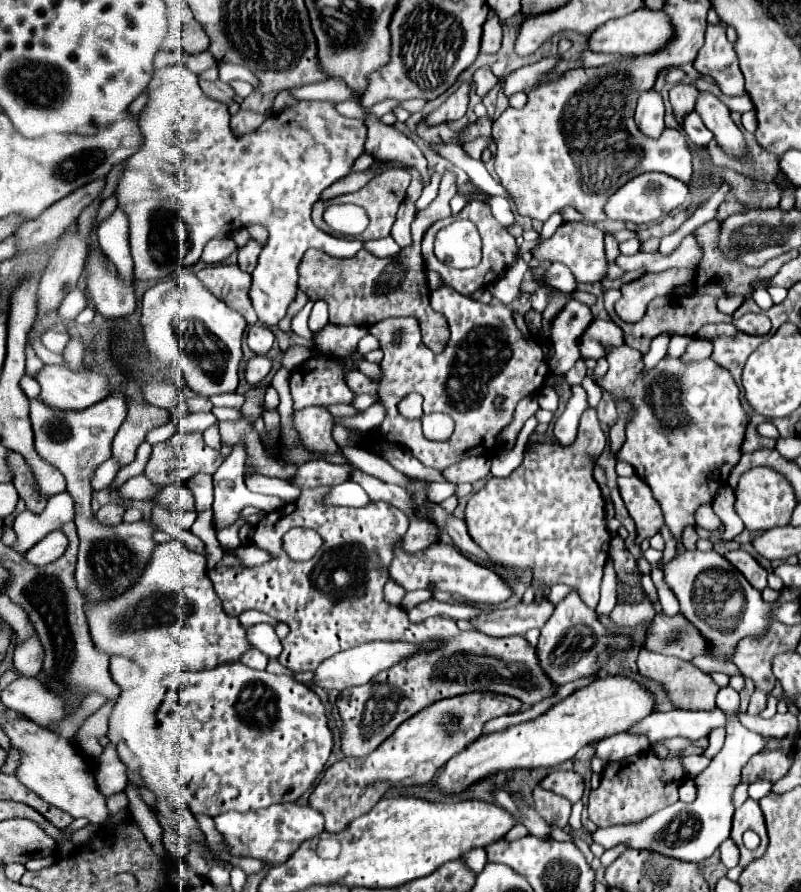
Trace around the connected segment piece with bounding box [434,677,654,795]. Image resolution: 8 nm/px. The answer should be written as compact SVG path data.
M626 677L596 679L592 685L578 689L532 721L478 737L472 745L446 763L446 767L434 779L434 787L446 795L458 795L470 785L500 771L558 767L560 763L572 759L588 743L624 733L650 713L654 713L652 697L636 681Z

